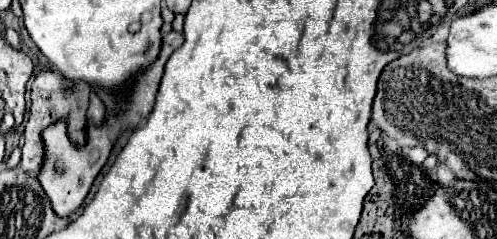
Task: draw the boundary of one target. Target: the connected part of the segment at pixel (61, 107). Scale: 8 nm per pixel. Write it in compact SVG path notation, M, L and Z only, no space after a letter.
M43 70L33 80L33 90L31 90L31 116L29 116L29 122L25 124L25 132L23 132L25 144L23 144L23 158L21 158L21 168L25 172L29 172L29 174L35 174L37 176L39 166L43 166L43 154L45 154L45 150L43 150L41 132L47 126L51 126L51 124L55 124L59 120L65 120L67 122L67 136L71 138L71 142L75 146L79 146L79 148L85 146L85 140L87 140L85 138L85 126L87 126L85 112L87 112L87 106L89 106L89 92L91 90L85 84L79 84L79 86L75 86L73 94L65 96L61 92L61 86L63 84L65 84L63 78L55 70Z

